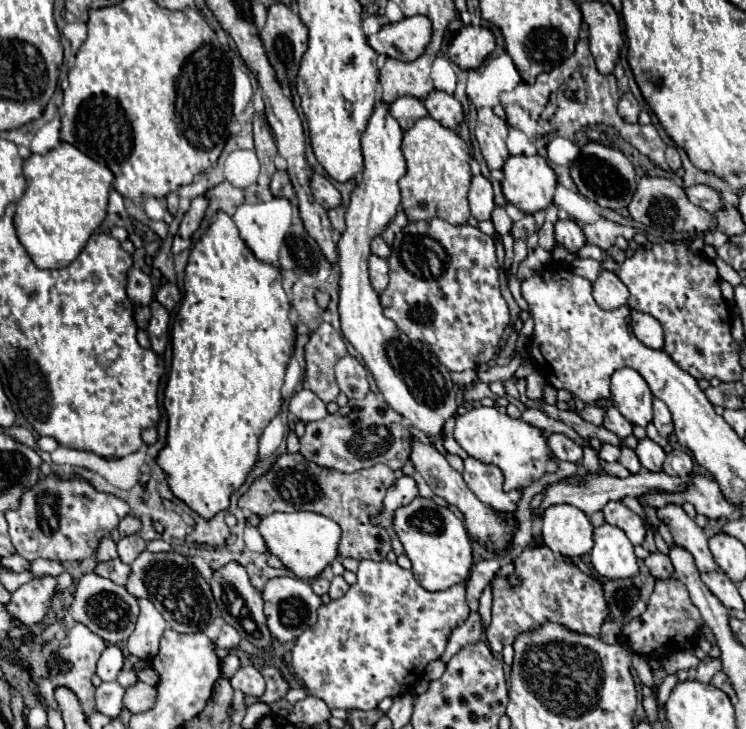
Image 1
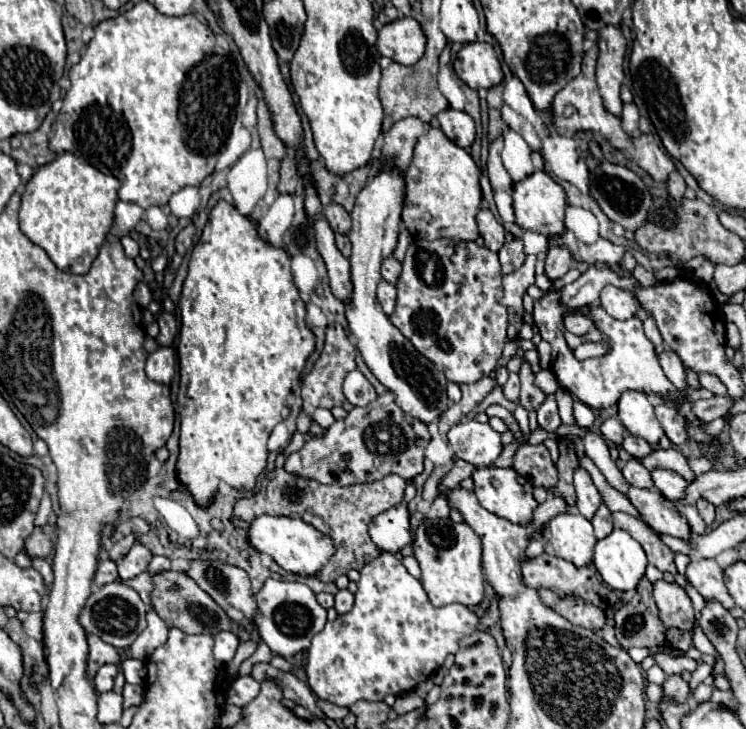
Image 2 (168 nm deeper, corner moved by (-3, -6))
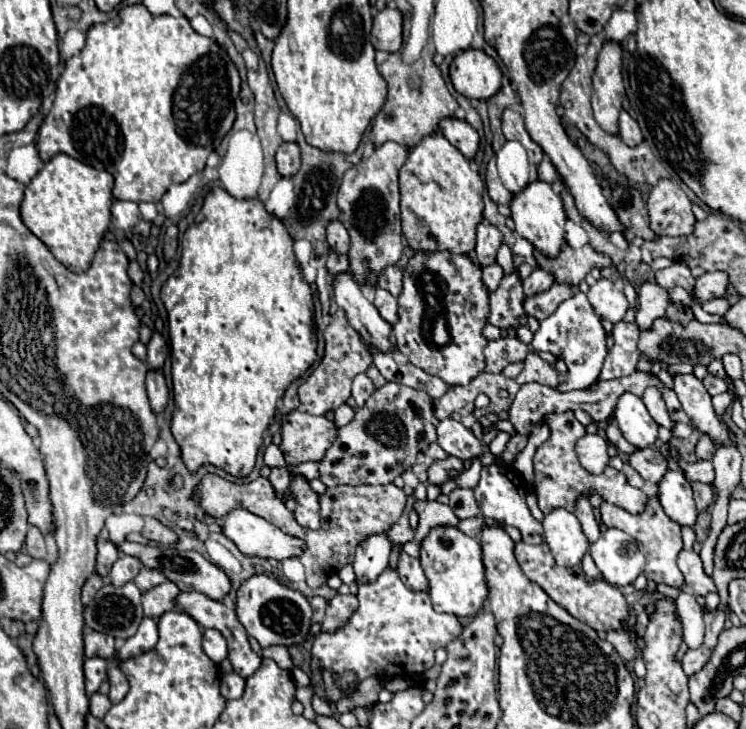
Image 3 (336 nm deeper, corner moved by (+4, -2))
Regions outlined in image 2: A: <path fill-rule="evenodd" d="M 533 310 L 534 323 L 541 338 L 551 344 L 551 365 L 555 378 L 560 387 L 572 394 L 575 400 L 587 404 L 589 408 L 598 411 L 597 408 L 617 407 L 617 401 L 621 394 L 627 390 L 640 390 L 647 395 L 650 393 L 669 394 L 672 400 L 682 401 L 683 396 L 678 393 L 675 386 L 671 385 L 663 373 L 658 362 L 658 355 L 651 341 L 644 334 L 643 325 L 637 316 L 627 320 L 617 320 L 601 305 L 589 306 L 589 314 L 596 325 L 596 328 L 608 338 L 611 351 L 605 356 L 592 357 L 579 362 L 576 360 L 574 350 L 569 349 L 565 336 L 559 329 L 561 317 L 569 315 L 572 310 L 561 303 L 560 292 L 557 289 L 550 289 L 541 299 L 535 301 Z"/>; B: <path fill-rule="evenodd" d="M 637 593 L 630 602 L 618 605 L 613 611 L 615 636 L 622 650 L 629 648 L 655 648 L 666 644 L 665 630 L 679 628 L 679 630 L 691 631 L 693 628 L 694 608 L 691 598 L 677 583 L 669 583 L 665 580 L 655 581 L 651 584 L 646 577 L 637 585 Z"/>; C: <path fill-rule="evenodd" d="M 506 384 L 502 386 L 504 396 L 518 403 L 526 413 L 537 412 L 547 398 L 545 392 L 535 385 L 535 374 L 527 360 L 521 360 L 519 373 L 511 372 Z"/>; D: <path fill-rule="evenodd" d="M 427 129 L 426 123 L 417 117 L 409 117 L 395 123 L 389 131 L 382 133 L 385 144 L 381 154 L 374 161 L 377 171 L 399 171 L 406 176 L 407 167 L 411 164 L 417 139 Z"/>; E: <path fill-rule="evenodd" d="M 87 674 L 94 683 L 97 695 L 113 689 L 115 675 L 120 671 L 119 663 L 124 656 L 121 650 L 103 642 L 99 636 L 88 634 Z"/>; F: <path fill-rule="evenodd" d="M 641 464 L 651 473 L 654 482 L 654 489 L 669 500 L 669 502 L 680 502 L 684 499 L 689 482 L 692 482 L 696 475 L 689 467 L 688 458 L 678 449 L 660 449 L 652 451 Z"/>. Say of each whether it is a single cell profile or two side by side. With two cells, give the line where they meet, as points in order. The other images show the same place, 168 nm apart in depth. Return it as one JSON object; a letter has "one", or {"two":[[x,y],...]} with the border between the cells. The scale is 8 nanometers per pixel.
{"A":"one","B":{"two":[[652,584],[651,593],[656,606],[657,616],[665,629]]},"C":{"two":[[518,374],[519,388],[518,402]]},"D":"one","E":{"two":[[118,664],[106,662],[91,678]]},"F":{"two":[[650,471],[656,467],[672,469],[687,483]]}}

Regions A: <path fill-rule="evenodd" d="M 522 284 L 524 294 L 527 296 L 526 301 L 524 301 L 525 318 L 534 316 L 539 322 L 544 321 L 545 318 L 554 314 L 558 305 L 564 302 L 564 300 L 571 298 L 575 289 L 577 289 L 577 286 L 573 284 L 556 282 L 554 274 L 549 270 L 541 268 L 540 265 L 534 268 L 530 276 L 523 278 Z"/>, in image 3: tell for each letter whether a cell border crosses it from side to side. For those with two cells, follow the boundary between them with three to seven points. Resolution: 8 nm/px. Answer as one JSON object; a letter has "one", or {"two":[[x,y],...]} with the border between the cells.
{"A":{"two":[[555,281],[546,289],[527,297]]}}

